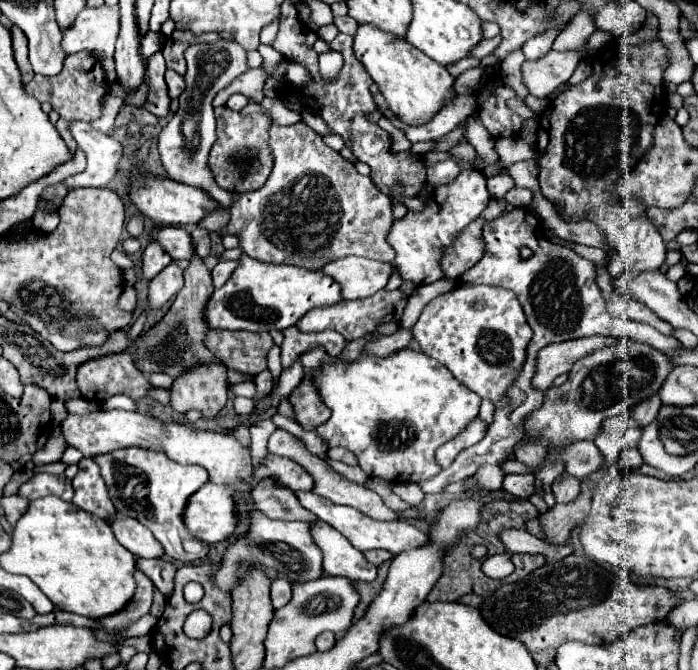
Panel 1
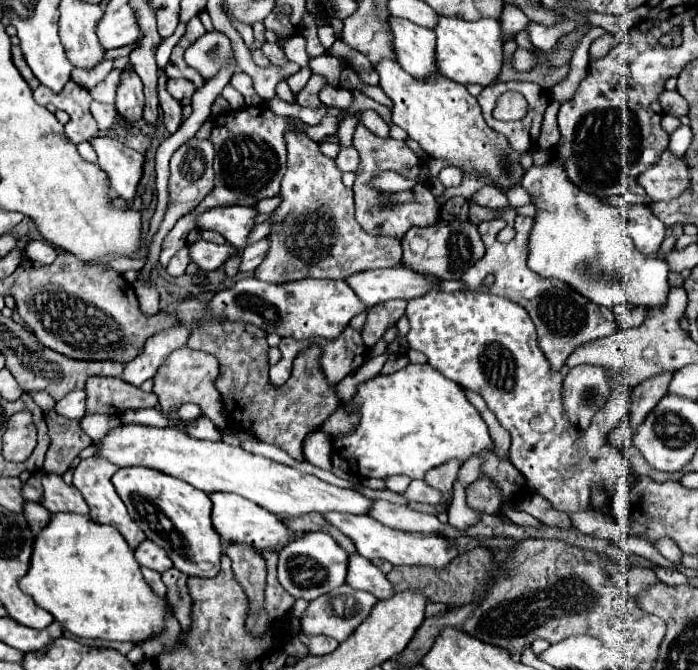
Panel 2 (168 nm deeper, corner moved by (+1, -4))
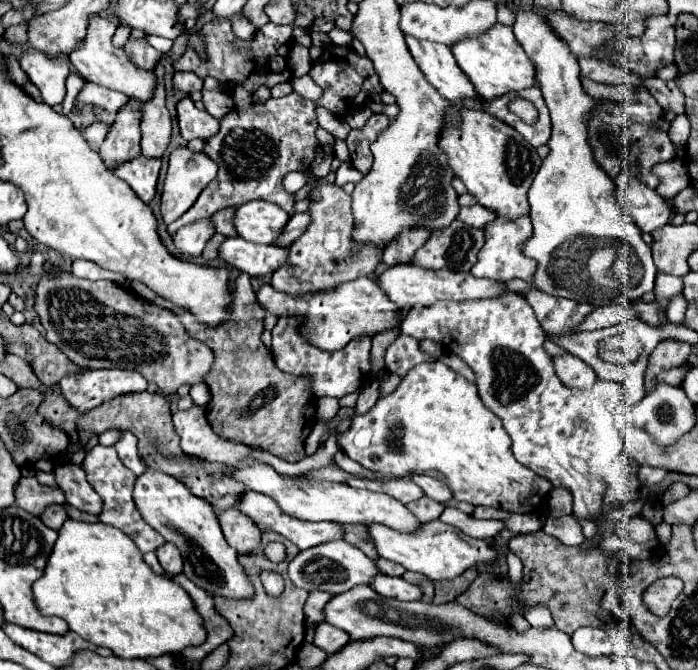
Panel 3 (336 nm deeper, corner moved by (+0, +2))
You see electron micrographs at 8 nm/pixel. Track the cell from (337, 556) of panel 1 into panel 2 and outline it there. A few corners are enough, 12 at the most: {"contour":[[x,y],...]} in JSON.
{"contour":[[349,554],[347,584],[355,590],[393,596],[385,574],[371,560]]}

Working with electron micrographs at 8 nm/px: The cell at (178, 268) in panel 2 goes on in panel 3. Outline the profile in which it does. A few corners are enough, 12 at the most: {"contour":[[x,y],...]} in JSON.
{"contour":[[198,220],[174,234],[186,258],[198,258],[216,234],[212,220]]}

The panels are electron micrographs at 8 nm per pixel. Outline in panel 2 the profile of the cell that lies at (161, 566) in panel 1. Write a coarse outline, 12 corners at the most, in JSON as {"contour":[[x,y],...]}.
{"contour":[[175,568],[161,574],[167,604],[181,628],[191,626],[187,576]]}

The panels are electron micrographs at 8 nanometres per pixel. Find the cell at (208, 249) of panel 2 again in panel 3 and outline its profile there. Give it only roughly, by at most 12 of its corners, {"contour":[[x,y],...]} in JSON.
{"contour":[[234,236],[220,258],[248,276],[270,276],[288,248]]}

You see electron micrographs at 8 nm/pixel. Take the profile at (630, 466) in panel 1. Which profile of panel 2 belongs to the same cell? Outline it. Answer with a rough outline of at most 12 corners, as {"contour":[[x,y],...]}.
{"contour":[[627,418],[611,432],[609,440],[619,450],[631,444]]}

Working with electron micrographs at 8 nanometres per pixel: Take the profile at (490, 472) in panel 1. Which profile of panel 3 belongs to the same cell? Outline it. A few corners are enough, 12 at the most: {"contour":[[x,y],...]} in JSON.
{"contour":[[576,516],[548,518],[542,530],[566,546],[586,540]]}

